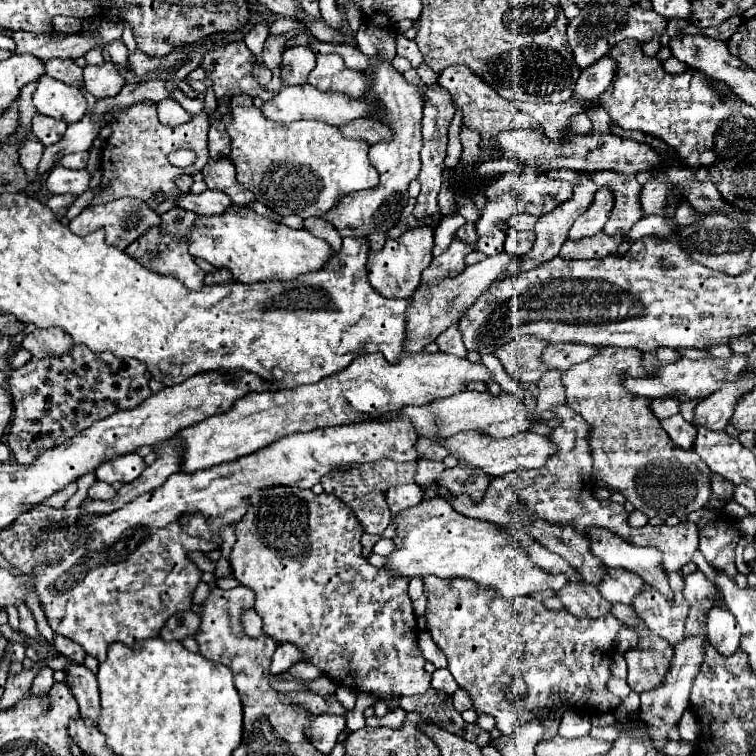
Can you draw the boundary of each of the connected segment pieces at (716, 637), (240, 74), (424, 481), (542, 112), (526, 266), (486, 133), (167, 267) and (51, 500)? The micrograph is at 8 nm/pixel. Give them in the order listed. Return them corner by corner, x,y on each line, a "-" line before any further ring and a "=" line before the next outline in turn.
723,603
715,605
709,611
707,619
707,639
713,643
713,647
721,655
733,655
739,649
739,633
737,633
737,621
725,609
=
243,41
205,51
201,67
209,73
217,97
243,93
251,97
261,97
265,89
251,75
253,69
253,63
249,61
251,57
253,53
247,49
=
417,461
415,483
419,483
419,485
433,485
439,479
443,469
445,469
443,461
=
569,99
565,103
523,103
523,101
517,101
515,103
519,109
523,109
525,113
533,115
547,131
547,135
551,139
557,139
563,135
563,131
571,133
569,127
567,127
567,121
569,117
573,115
579,115
583,113
583,109
589,105
589,101
575,101
575,99
=
583,173
581,185
575,187
573,199
565,201
563,205
559,205
551,213
545,213
543,217
539,217
539,221
535,225
537,243
533,245
533,249
529,253
517,257
517,265
513,265
513,273
509,273
509,277
517,275
519,271
521,273
531,271
531,269
543,265
545,261
551,261
559,253
561,245
565,243
565,237
567,237
567,231
571,229
571,223
587,209
595,191
597,191
597,187
=
455,65
455,67
447,67
441,75
439,75
439,85
443,89
447,89
455,101
455,105
461,109
463,113
463,123
469,125
471,129
479,131
481,139
489,139
499,131
505,129
521,129
521,127
529,127
527,125
527,115
523,111
519,111
509,99
503,99
493,87
485,85
485,81
481,81
481,77
477,77
469,67
463,65
=
173,207
171,211
163,213
161,215
161,225
149,229
143,237
139,237
137,241
133,241
125,253
131,255
133,259
141,261
141,265
145,265
147,269
155,271
155,273
161,273
161,275
171,275
171,273
177,273
177,277
183,281
183,285
187,289
201,289
203,287
203,277
205,277
205,271
199,269
199,265
195,263
195,259
189,255
187,251
187,243
181,241
181,235
189,235
189,229
193,227
193,221
195,221
195,213
191,211
185,211
181,207
=
76,482
70,483
69,485
65,486
61,491
45,499
40,504
45,504
53,508
64,507
64,503
66,503
76,493
77,489
78,487

